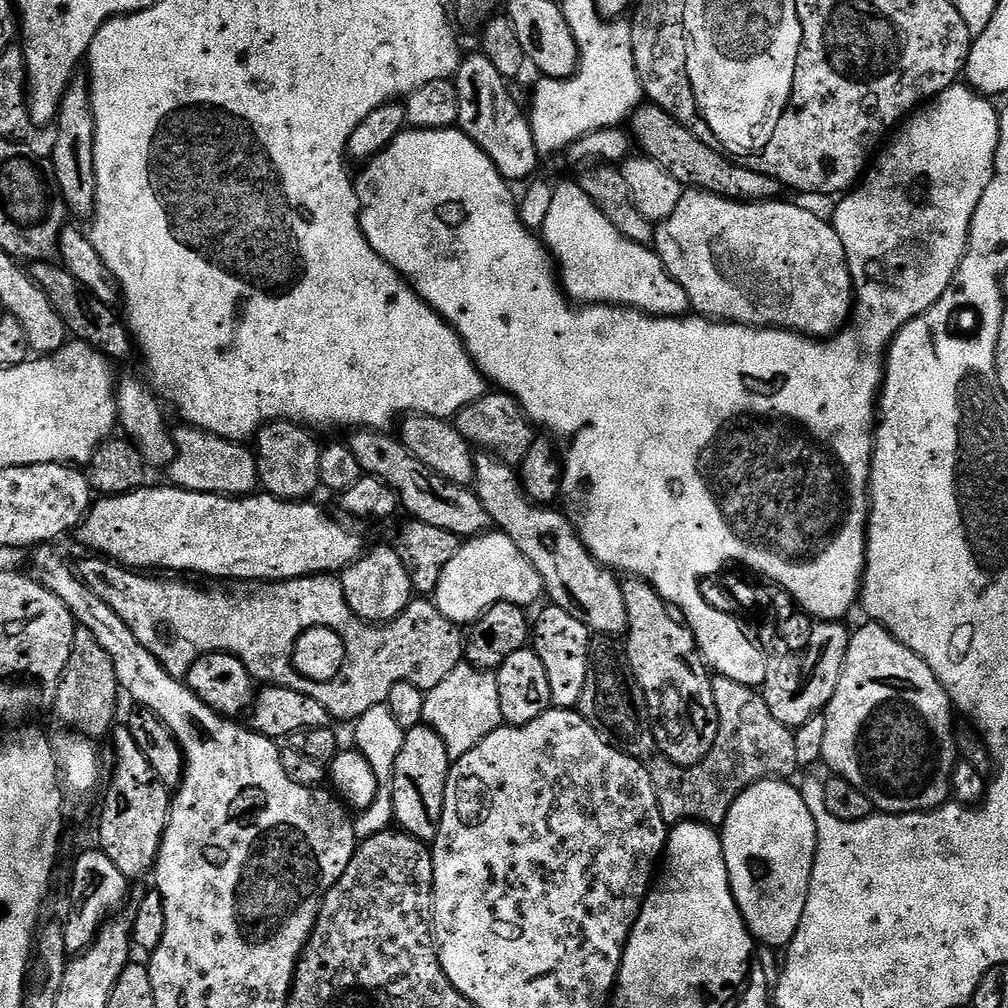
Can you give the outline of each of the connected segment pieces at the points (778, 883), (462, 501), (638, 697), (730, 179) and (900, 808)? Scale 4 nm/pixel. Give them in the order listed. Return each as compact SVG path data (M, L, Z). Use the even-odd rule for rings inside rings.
M769 778L759 780L757 784L752 784L747 790L742 793L739 798L732 803L730 810L726 814L722 831L720 832L720 841L722 842L722 850L726 854L726 870L730 878L730 886L732 893L736 899L738 910L744 916L744 920L748 923L748 930L753 937L761 945L767 946L773 950L783 949L792 941L794 934L798 930L798 922L802 922L802 910L806 910L806 898L810 890L810 878L814 870L814 858L816 857L816 823L810 814L810 810L806 806L806 802L802 798L799 787L784 778Z
M359 429L353 431L348 438L348 445L356 457L361 473L378 477L386 482L398 494L401 509L414 520L426 522L426 526L439 526L441 530L450 530L455 536L471 538L480 536L493 527L490 514L486 514L486 506L476 497L475 491L467 484L455 484L442 474L434 474L430 466L422 466L410 450L406 450L399 438L388 436L389 433Z
M600 634L593 639L588 651L586 686L582 690L578 711L600 731L601 736L637 760L647 761L647 756L657 751L646 694L642 694L642 686L638 686L634 678L627 647L617 637Z
M651 102L641 103L630 117L630 135L635 147L654 162L658 162L678 182L688 188L698 188L701 192L713 192L715 196L724 196L727 200L741 202L763 202L777 199L781 195L782 185L762 170L756 172L744 164L735 164L728 156L719 152L719 147L711 148L704 140L691 136L666 110Z
M864 622L857 632L853 631L848 638L848 649L842 666L842 678L838 678L838 690L834 690L834 698L830 698L828 707L822 715L826 718L826 738L822 745L823 763L828 764L828 772L834 776L846 778L850 786L858 786L870 798L873 809L880 814L906 814L907 812L933 812L936 808L949 803L952 794L952 771L958 763L956 751L956 724L952 720L954 705L948 691L938 682L934 670L914 650L910 650L898 638L894 638L887 630L875 622Z

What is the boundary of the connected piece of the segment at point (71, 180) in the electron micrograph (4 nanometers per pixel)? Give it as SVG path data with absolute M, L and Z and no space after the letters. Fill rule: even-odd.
M87 75L72 77L62 94L60 112L54 121L56 141L52 144L50 159L58 178L64 204L73 217L91 217L96 211L96 171L94 170L94 110L92 89Z

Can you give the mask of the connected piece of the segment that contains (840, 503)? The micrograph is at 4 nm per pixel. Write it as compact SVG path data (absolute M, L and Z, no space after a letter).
M957 82L952 87L942 90L931 100L927 101L923 106L916 109L911 113L895 129L894 135L891 137L892 145L885 150L884 153L879 153L878 159L875 161L874 167L863 177L862 182L857 183L847 194L839 197L840 205L836 208L836 213L830 216L830 223L833 228L837 230L845 230L844 228L856 228L856 253L853 251L848 257L848 269L852 275L852 287L854 289L854 324L856 320L856 328L853 326L845 327L843 330L836 333L835 336L828 339L813 338L811 336L803 335L799 332L794 332L786 328L754 328L751 324L734 324L725 322L723 320L713 320L705 318L699 314L685 314L683 316L650 316L647 312L639 312L636 308L625 308L614 304L586 304L583 306L574 306L573 301L566 295L561 281L558 279L558 265L551 252L548 251L543 239L535 231L532 231L521 222L519 218L519 210L517 208L517 197L512 197L509 181L505 180L504 176L498 170L498 166L494 164L490 157L484 153L483 149L471 140L465 132L460 131L459 127L453 126L451 128L414 128L411 126L405 127L403 132L399 132L392 141L388 143L388 147L374 157L373 160L367 161L363 165L364 168L360 172L360 177L357 175L354 180L354 187L356 189L356 197L360 200L360 225L366 234L366 238L370 242L370 246L378 253L388 265L396 272L399 272L415 290L420 297L436 311L444 321L460 335L460 339L464 342L464 349L470 354L470 358L476 364L476 369L482 373L485 381L491 382L492 380L497 389L501 392L508 392L512 397L519 402L524 408L524 413L528 415L528 419L532 421L537 429L543 430L549 437L555 438L558 441L559 447L563 449L562 463L564 466L564 476L560 479L560 494L562 497L562 508L566 513L569 520L576 525L582 542L590 550L590 554L605 568L619 570L621 573L628 576L640 576L643 580L648 580L654 586L654 590L658 590L658 594L665 602L668 603L673 609L680 608L679 615L686 621L688 628L696 635L696 643L700 645L700 651L711 671L716 676L725 676L734 682L742 682L742 686L747 688L759 689L763 685L766 674L770 670L770 660L767 655L763 656L762 653L756 649L757 645L750 638L746 638L746 634L742 634L742 630L738 626L738 622L727 620L724 616L720 616L720 612L715 612L712 608L708 608L708 604L704 604L703 598L696 593L696 576L700 576L700 572L708 572L708 568L716 568L716 564L724 564L724 560L744 560L757 563L763 572L767 572L770 576L776 576L776 580L784 580L784 584L788 584L788 588L792 588L792 592L796 592L796 596L800 596L800 600L804 600L804 604L808 604L809 617L815 618L820 622L840 622L845 618L844 615L853 607L857 607L860 599L860 590L864 583L864 570L868 566L868 510L870 507L870 485L872 483L872 441L876 430L876 421L878 419L878 401L880 399L880 390L884 387L884 369L886 367L886 357L888 351L892 346L892 341L895 340L897 334L902 330L902 326L906 326L906 322L910 322L914 318L918 318L918 314L928 312L930 306L934 306L934 302L938 302L938 298L942 298L942 294L946 294L946 290L952 284L952 279L956 276L958 266L964 261L964 252L968 249L968 235L970 234L970 226L974 218L974 210L978 206L978 202L982 202L982 194L986 190L986 186L990 186L990 178L996 169L996 151L998 150L998 138L1000 137L1000 112L995 108L993 101L989 97L980 95L975 88L969 86L964 82Z

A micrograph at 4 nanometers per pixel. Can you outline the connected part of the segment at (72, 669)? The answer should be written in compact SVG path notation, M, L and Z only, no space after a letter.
M77 627L76 633L74 634L74 650L70 650L70 662L66 662L66 670L62 670L62 678L58 682L56 687L56 698L54 701L54 709L56 708L56 716L64 724L69 724L69 729L75 730L79 735L87 736L89 740L96 742L99 741L99 736L107 737L111 733L114 727L114 721L112 719L116 716L116 703L119 702L121 696L122 700L122 689L118 682L118 674L114 674L114 662L110 662L110 654L106 654L106 650L102 650L102 645L94 638L94 634L90 634L90 630L86 630L82 627Z

